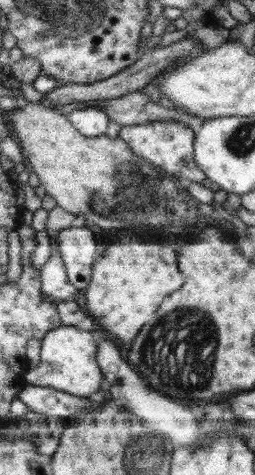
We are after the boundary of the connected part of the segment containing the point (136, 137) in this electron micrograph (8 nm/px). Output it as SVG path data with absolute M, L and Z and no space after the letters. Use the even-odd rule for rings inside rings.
M154 121L132 126L122 126L118 137L126 142L132 151L151 161L168 173L174 174L187 182L202 183L205 173L196 165L193 157L193 145L196 134L190 127L176 121Z

